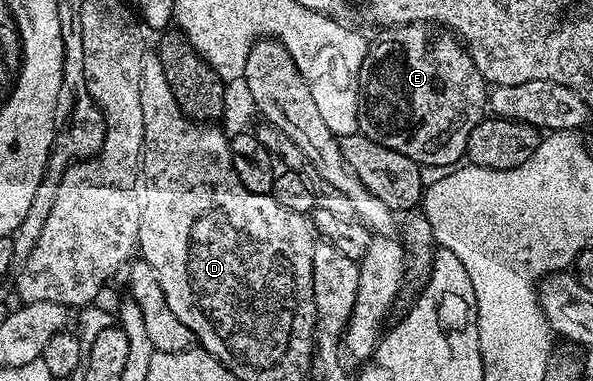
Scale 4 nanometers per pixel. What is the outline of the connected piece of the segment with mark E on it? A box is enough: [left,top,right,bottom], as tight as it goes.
[361,22,487,170]

